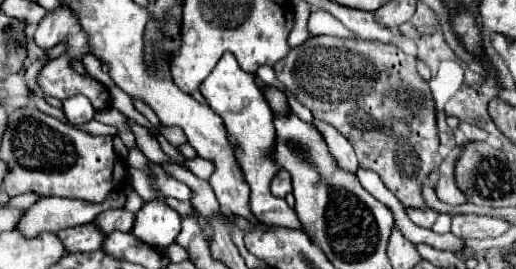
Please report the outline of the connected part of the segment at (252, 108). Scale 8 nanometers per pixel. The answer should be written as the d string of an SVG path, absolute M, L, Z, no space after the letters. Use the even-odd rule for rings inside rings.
M226 52L210 76L200 84L200 92L206 98L208 106L222 116L226 130L230 134L230 140L238 144L236 150L238 162L244 170L244 178L250 186L250 210L254 216L264 224L276 224L276 226L290 226L290 228L302 228L300 220L294 209L290 208L284 199L279 199L270 192L270 180L276 170L280 170L278 164L270 158L272 146L274 146L274 124L272 124L272 110L254 84L254 74L242 72L238 68L238 62L230 52Z

